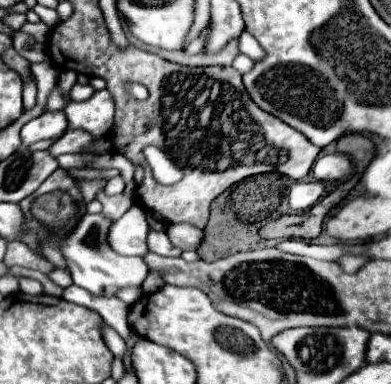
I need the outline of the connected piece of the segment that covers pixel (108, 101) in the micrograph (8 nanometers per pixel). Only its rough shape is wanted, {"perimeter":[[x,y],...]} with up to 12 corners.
{"perimeter":[[108,90],[88,102],[68,102],[68,130],[110,134],[116,104]]}

